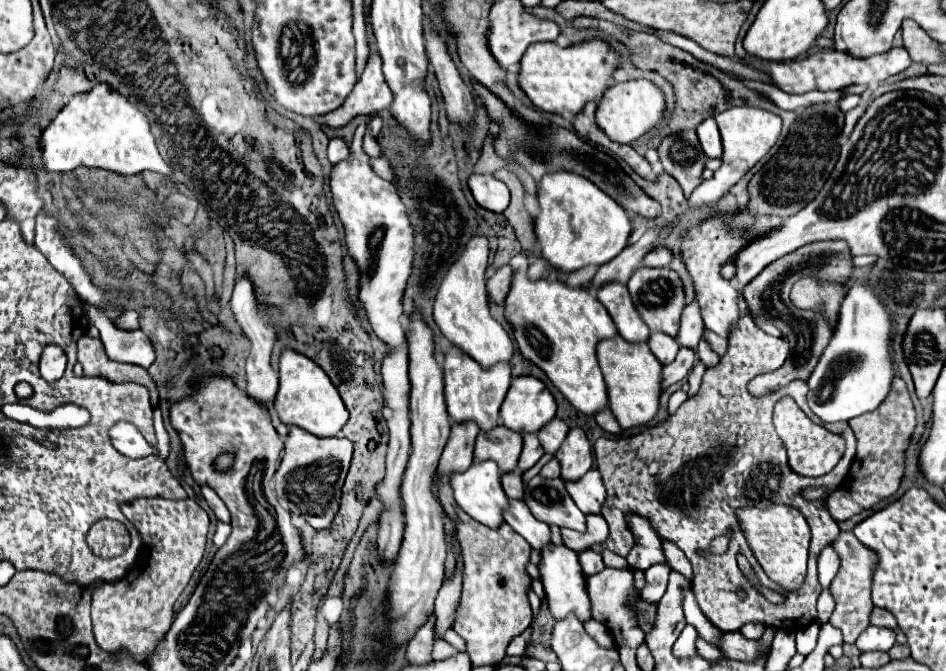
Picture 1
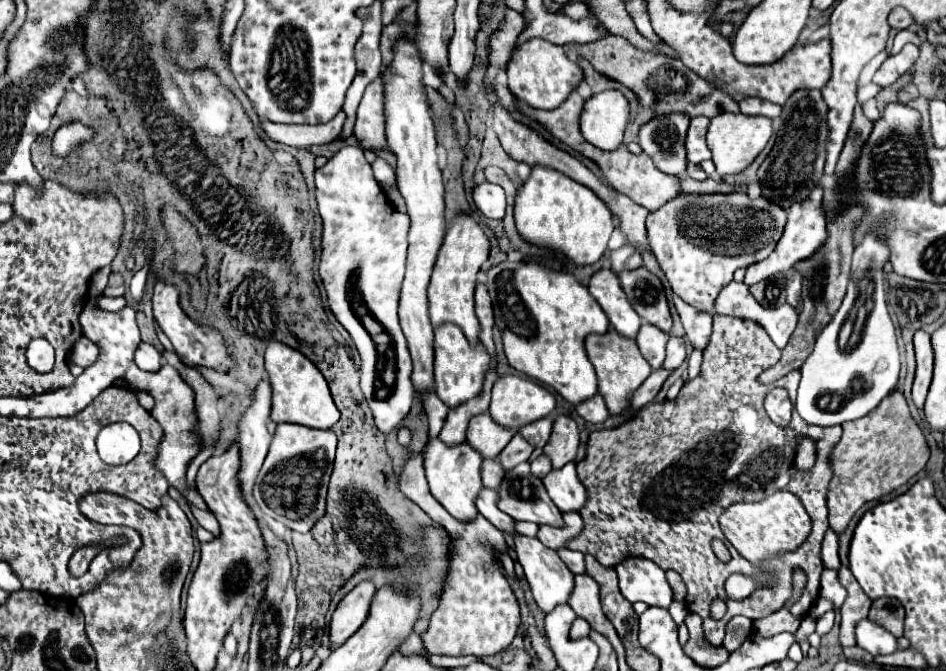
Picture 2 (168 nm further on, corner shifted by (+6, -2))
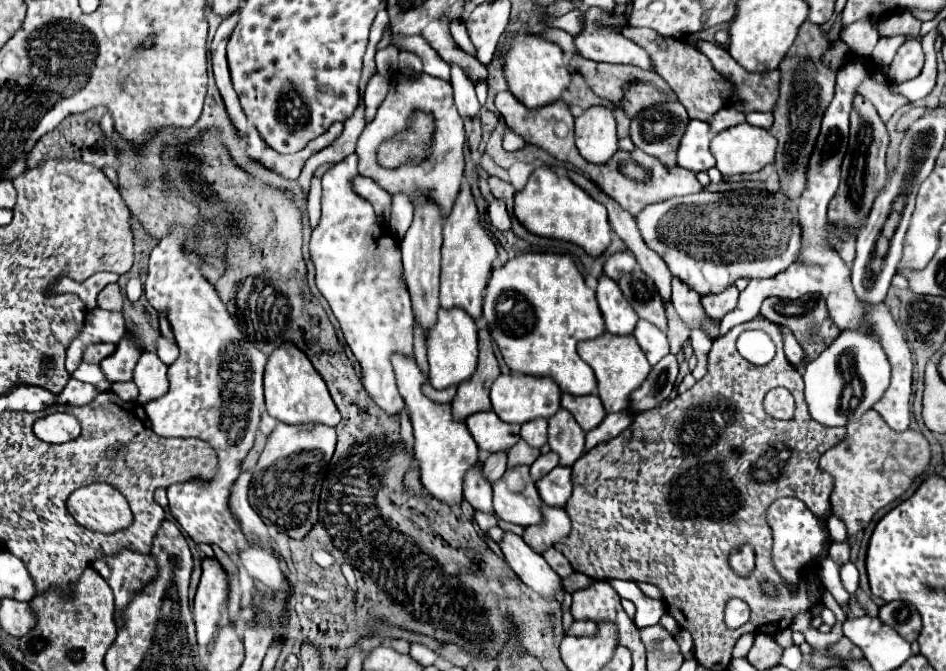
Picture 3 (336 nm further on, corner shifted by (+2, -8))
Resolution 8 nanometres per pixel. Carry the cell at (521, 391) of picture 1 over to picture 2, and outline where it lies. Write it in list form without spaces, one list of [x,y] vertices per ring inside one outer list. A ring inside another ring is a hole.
[[[501,376],[493,384],[489,414],[507,428],[523,428],[551,414],[555,398],[541,384],[521,376]]]

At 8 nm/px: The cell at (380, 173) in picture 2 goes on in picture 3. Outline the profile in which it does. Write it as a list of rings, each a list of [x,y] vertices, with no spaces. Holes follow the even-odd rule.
[[[395,194],[393,212],[391,212],[391,220],[389,220],[391,234],[397,236],[397,240],[401,240],[405,236],[405,232],[409,230],[411,220],[413,220],[413,206],[411,206],[409,198],[405,194]]]

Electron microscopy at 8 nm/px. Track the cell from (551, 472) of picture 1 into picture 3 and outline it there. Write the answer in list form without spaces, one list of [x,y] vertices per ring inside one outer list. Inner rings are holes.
[[[547,452],[541,454],[533,464],[531,464],[531,478],[539,480],[541,476],[545,476],[547,472],[551,472],[555,466],[559,466],[559,456],[555,452]]]

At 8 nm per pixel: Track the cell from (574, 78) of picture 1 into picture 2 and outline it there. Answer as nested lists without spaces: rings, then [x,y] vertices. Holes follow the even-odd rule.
[[[535,38],[525,42],[521,50],[513,52],[507,64],[507,76],[509,76],[509,90],[517,96],[517,100],[537,110],[555,110],[581,84],[583,70],[565,56],[561,46]]]

